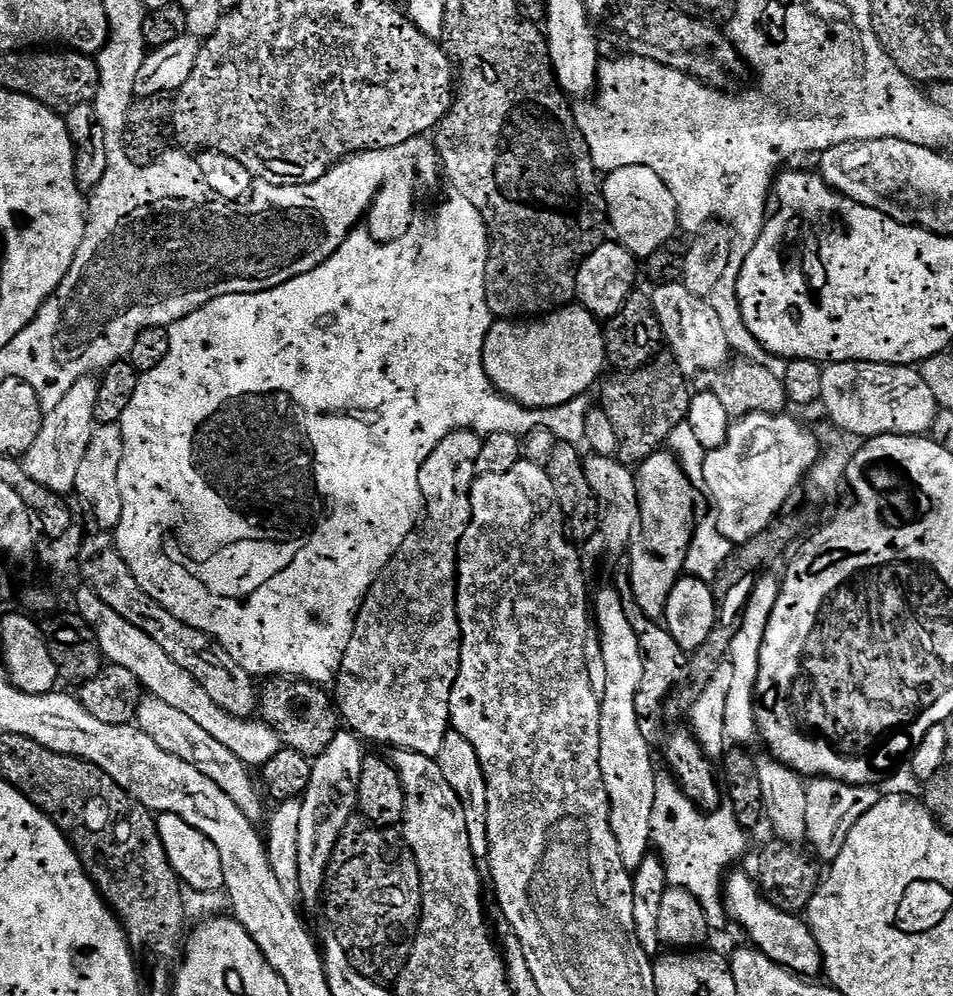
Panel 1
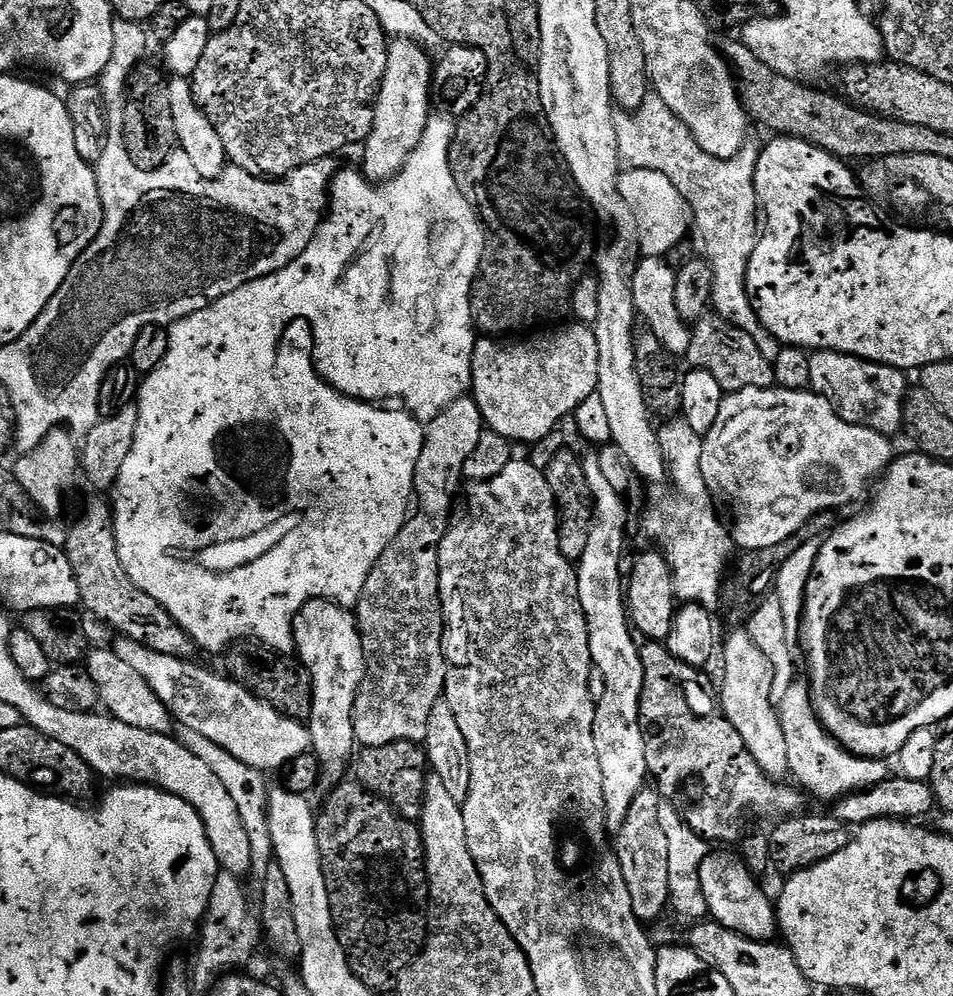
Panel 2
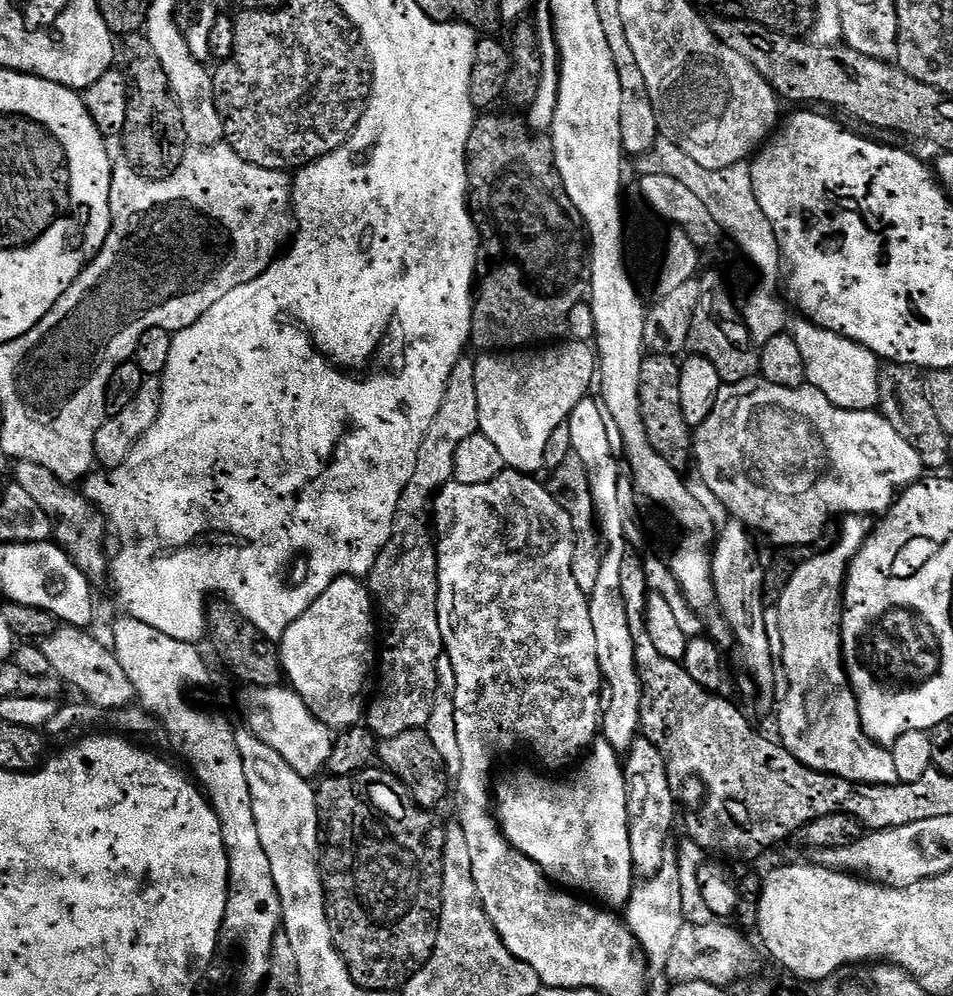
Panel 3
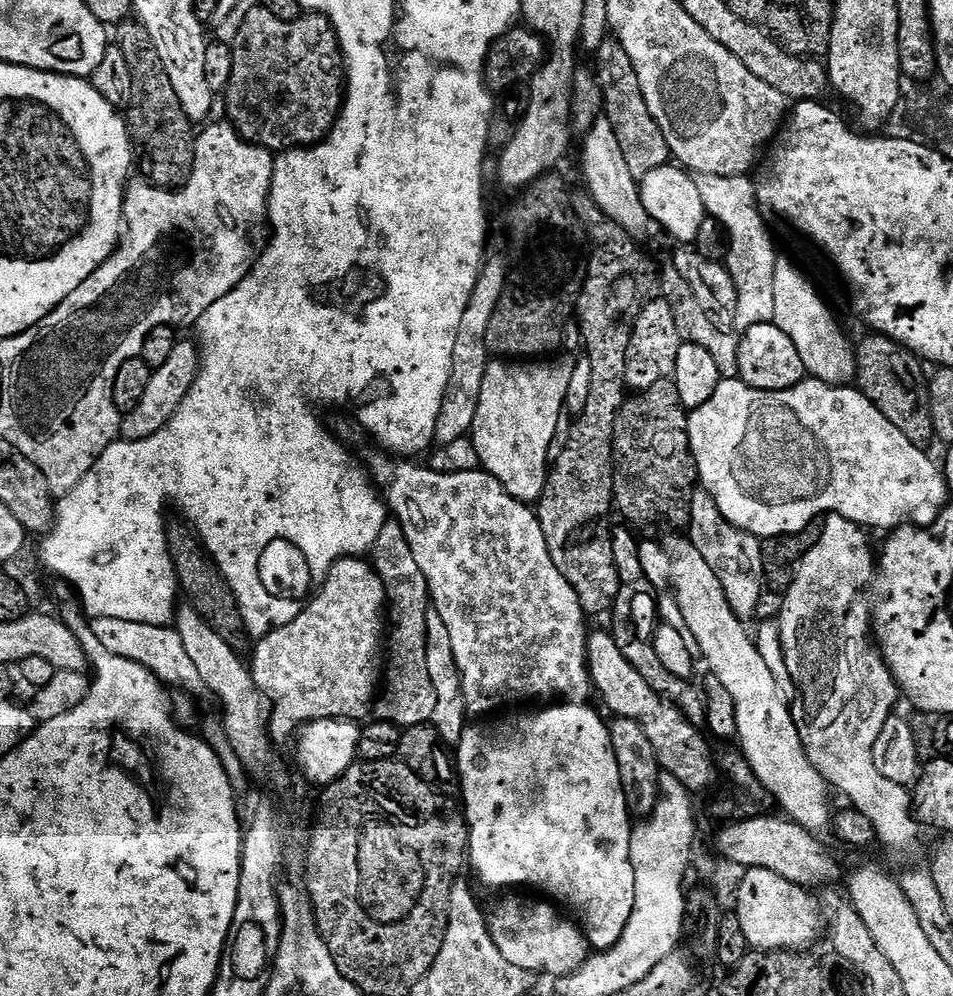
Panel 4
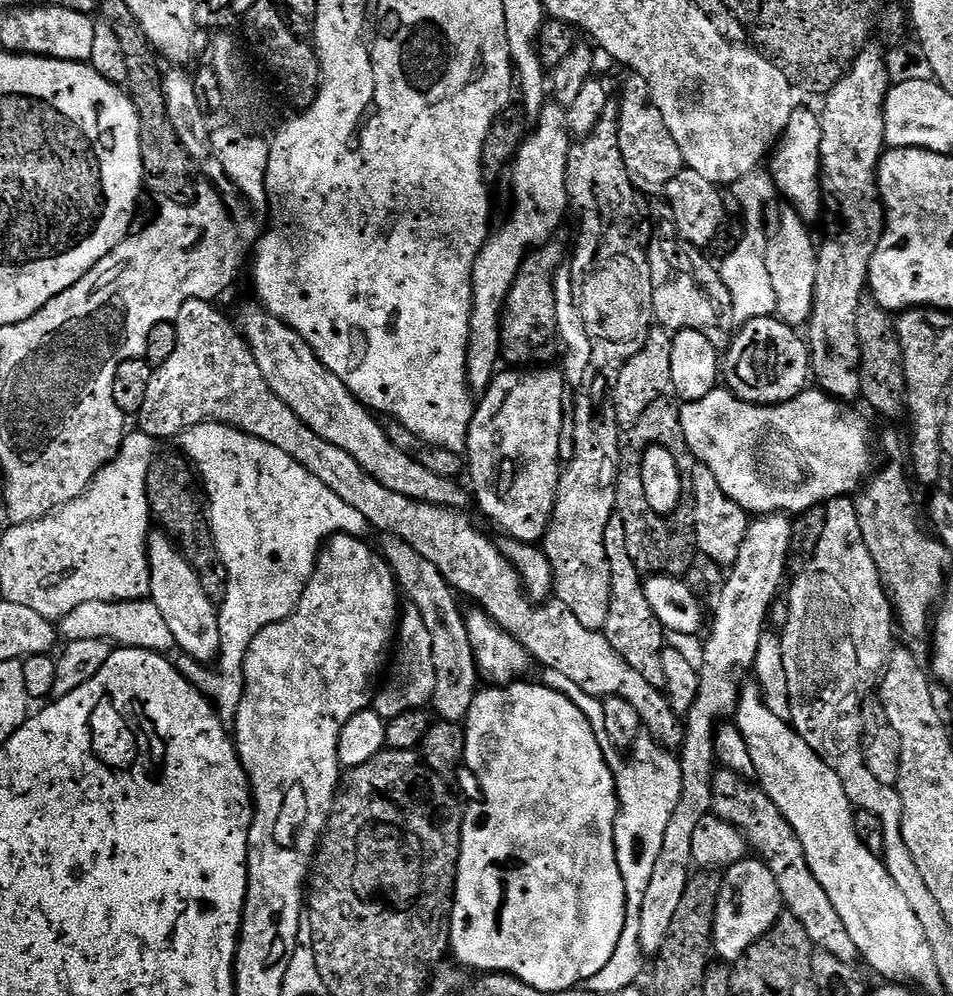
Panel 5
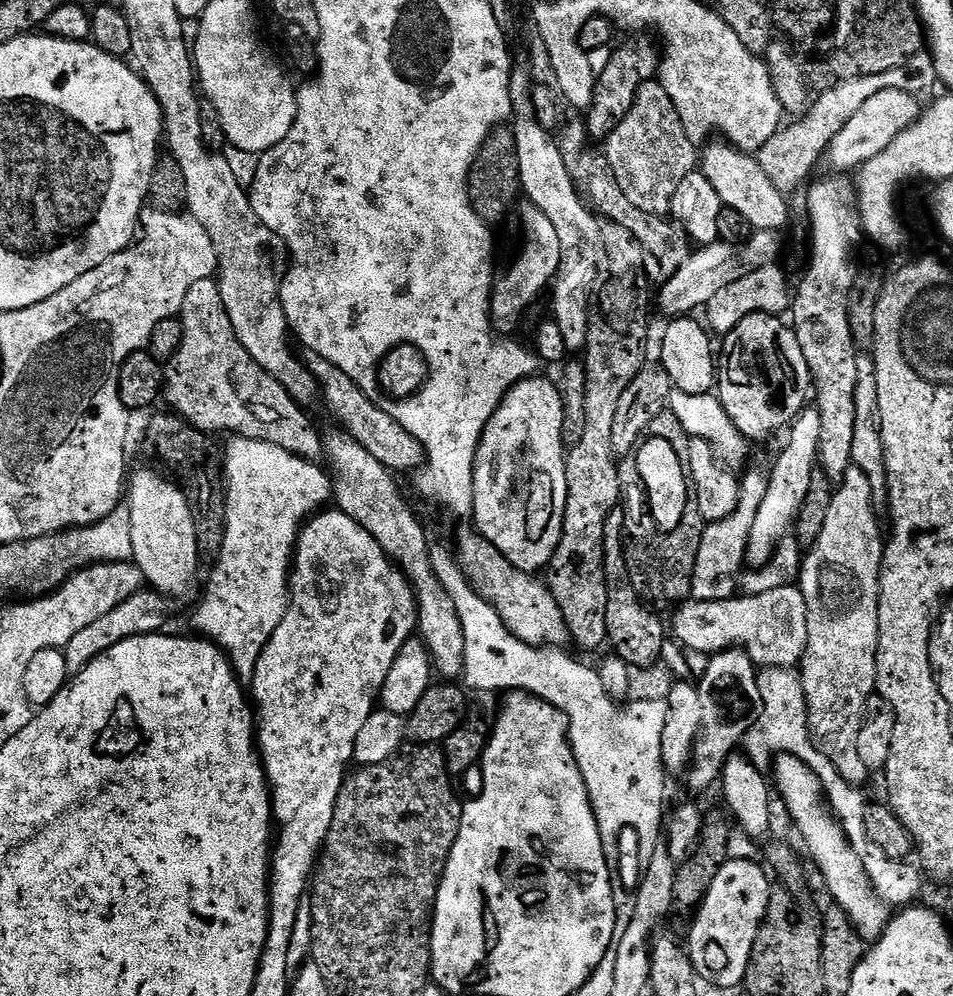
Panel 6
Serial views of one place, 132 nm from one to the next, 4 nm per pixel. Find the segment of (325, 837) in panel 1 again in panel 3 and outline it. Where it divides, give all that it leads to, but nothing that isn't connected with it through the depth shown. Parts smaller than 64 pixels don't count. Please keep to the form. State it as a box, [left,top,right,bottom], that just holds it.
[278,574,378,721]

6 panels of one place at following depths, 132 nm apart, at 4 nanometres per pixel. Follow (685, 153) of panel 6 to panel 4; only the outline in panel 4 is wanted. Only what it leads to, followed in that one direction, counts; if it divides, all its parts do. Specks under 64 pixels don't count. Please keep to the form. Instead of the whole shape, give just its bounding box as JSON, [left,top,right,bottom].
[598,38,669,178]

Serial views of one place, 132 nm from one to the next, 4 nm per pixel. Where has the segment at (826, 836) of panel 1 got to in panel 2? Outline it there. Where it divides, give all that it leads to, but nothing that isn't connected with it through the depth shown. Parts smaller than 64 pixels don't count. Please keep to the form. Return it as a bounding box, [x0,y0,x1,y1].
[778,683,890,802]

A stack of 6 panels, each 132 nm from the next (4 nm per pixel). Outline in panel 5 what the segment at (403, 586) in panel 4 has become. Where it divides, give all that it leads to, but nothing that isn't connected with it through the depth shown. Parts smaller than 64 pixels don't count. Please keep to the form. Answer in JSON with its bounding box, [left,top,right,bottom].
[374,603,434,722]

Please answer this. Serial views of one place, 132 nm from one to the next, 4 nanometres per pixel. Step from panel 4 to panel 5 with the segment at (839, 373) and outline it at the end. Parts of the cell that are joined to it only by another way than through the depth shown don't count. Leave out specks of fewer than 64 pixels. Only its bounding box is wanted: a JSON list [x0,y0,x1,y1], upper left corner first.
[762,206,818,330]

